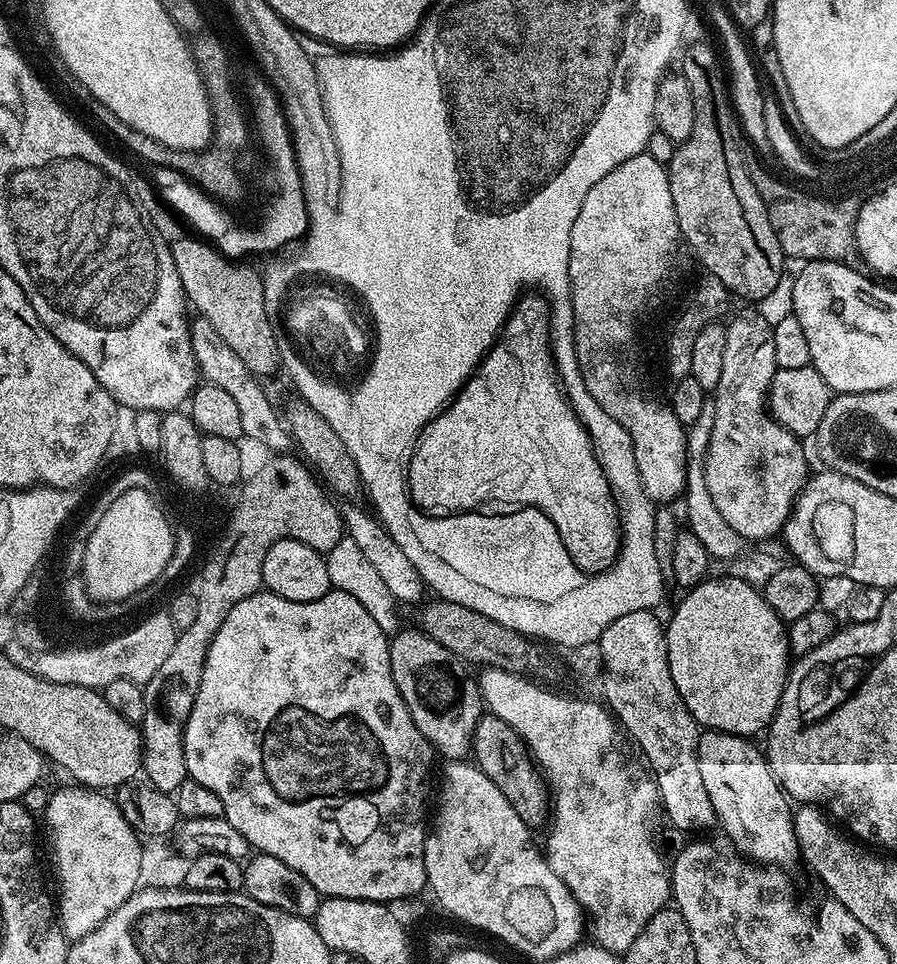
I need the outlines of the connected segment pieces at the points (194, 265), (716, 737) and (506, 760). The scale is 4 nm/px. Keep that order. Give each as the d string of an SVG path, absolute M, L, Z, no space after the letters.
M184 236L170 244L174 270L178 270L178 278L182 278L187 303L200 311L197 312L199 319L210 322L210 326L218 330L218 338L242 358L242 366L246 366L253 376L265 378L281 371L278 338L266 314L263 275L247 268L247 263L227 258L207 239L192 236Z
M705 731L697 746L697 762L702 772L703 785L710 796L719 831L727 836L741 855L757 864L775 865L788 870L792 863L800 860L800 847L794 838L792 821L794 808L784 789L776 781L776 776L768 765L767 755L761 749L759 752L752 743L751 739L729 732Z
M491 714L481 715L474 726L470 756L482 774L486 774L486 778L490 778L490 782L494 782L494 786L506 794L506 802L510 802L518 818L522 818L529 829L536 830L540 823L543 825L549 819L550 793L544 777L540 775L522 738L514 729L506 726L502 718Z

